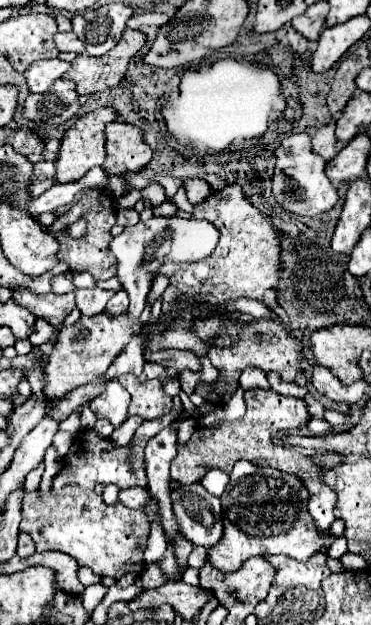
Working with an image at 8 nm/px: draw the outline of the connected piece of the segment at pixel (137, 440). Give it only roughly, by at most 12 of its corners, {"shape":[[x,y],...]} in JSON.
{"shape":[[182,413],[144,421],[126,447],[94,429],[74,439],[52,489],[146,487],[144,447]]}

